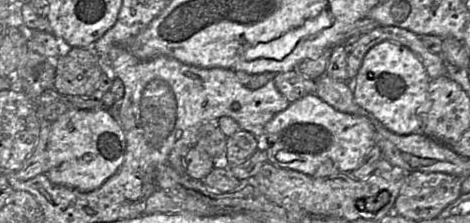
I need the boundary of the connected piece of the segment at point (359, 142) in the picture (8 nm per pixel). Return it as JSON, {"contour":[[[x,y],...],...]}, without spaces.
{"contour":[[[316,94],[306,95],[282,112],[277,113],[257,137],[258,148],[267,153],[268,161],[279,168],[294,170],[312,177],[351,175],[375,145],[375,129],[370,118],[340,112],[325,103]]]}

